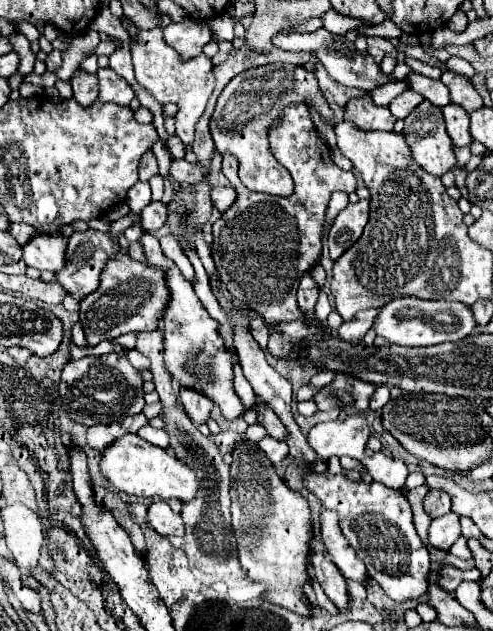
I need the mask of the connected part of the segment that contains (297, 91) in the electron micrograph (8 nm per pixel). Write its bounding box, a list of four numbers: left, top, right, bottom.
[211,63,333,197]

